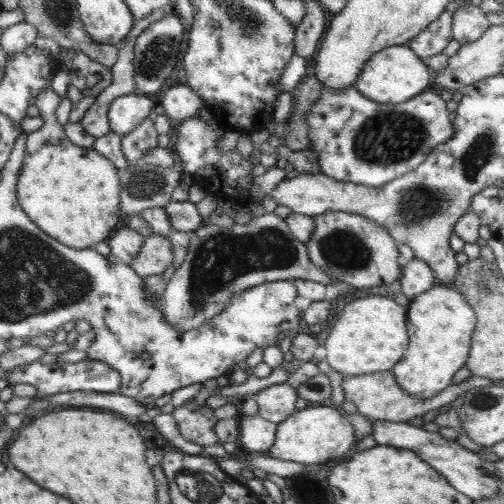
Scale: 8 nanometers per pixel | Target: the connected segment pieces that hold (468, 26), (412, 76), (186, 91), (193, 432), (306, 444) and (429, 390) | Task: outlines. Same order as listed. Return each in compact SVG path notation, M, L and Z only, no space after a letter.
M467 2L460 4L452 14L451 25L452 38L463 46L480 38L488 30L490 22L478 5Z
M406 45L388 46L362 65L360 77L353 87L374 102L398 104L424 92L432 75L426 64Z
M174 85L164 92L161 102L164 114L173 122L198 116L198 111L204 107L202 99L188 85Z
M192 399L183 406L174 408L171 416L176 419L183 438L205 447L219 442L214 433L218 418L213 415L213 412L214 410L206 405L198 406Z
M329 404L309 405L303 410L296 410L289 418L277 425L275 440L266 456L298 462L299 464L321 464L325 461L345 457L350 448L355 446L354 429L342 416L342 412L331 408Z
M438 282L428 292L413 297L408 310L409 343L400 362L392 368L400 389L410 397L424 401L453 384L454 375L466 364L476 321L472 307L449 284Z

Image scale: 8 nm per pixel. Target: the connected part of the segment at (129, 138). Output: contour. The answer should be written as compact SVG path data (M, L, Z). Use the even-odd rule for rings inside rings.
M146 118L134 130L121 135L121 148L129 164L138 164L150 148L158 147L158 133L153 121Z

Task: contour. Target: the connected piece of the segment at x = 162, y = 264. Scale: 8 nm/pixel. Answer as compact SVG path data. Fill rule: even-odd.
M160 234L147 236L144 244L134 260L132 268L141 277L152 276L152 274L161 275L174 262L172 254L172 242L170 238L164 238Z

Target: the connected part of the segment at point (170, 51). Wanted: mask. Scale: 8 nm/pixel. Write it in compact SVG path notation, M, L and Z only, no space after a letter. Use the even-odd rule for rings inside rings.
M169 10L168 14L161 20L152 23L145 28L134 42L134 84L136 84L136 93L142 95L156 94L162 90L164 82L172 74L172 69L179 60L178 55L182 53L181 48L185 46L187 27L182 24L181 17L174 11Z

